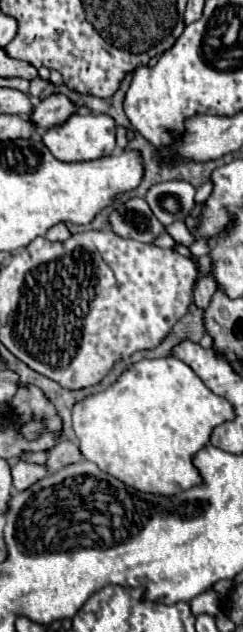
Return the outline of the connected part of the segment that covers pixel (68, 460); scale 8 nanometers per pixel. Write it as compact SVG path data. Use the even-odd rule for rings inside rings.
M61 441L61 443L59 443L55 449L51 449L47 455L49 455L47 467L49 467L51 473L63 469L65 465L71 465L71 463L77 463L77 461L83 459L79 447L77 447L75 443L71 443L71 441Z

